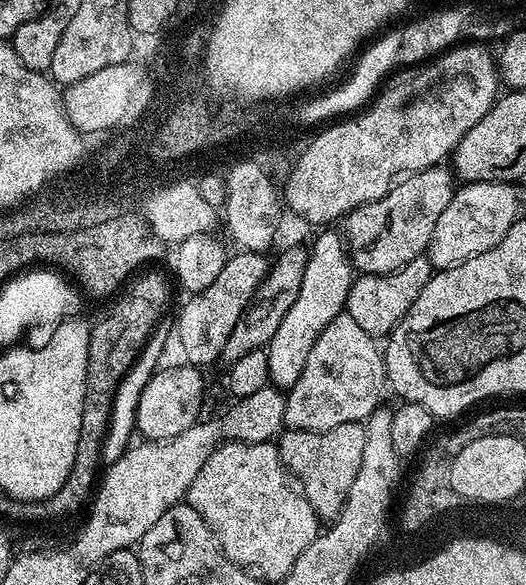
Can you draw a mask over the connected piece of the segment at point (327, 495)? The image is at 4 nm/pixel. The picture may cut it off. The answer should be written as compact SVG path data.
M360 421L343 423L322 433L291 429L280 434L276 447L281 453L281 461L289 468L307 503L311 503L322 522L332 522L339 515L347 499L347 491L351 491L351 483L355 483L359 462L363 459L364 438L365 427Z

